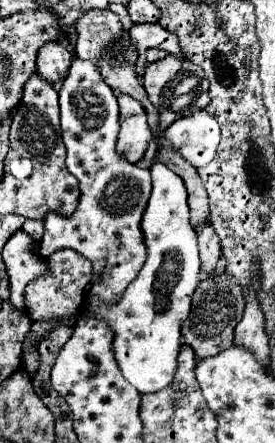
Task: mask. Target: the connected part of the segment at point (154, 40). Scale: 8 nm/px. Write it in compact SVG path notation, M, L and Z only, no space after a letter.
M143 23L143 25L133 25L129 29L131 41L137 43L139 49L139 61L137 61L137 73L139 77L143 75L143 67L145 67L145 53L149 47L159 47L159 49L169 49L171 55L183 55L183 49L179 45L179 39L169 33L167 29L163 29L159 23Z

